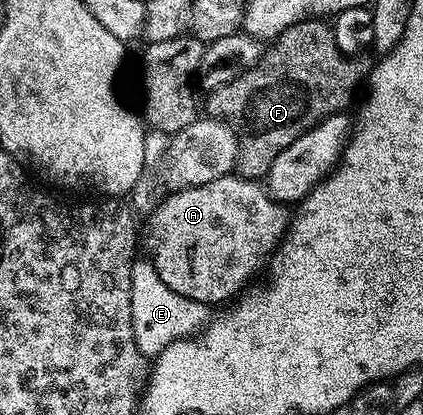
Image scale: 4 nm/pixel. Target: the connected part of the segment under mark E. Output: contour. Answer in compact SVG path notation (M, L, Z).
M143 258L134 270L134 289L131 294L132 316L137 328L139 347L143 356L153 358L161 354L168 345L188 336L201 333L211 319L211 309L192 298L176 294L164 284L160 274L156 274L153 263Z

